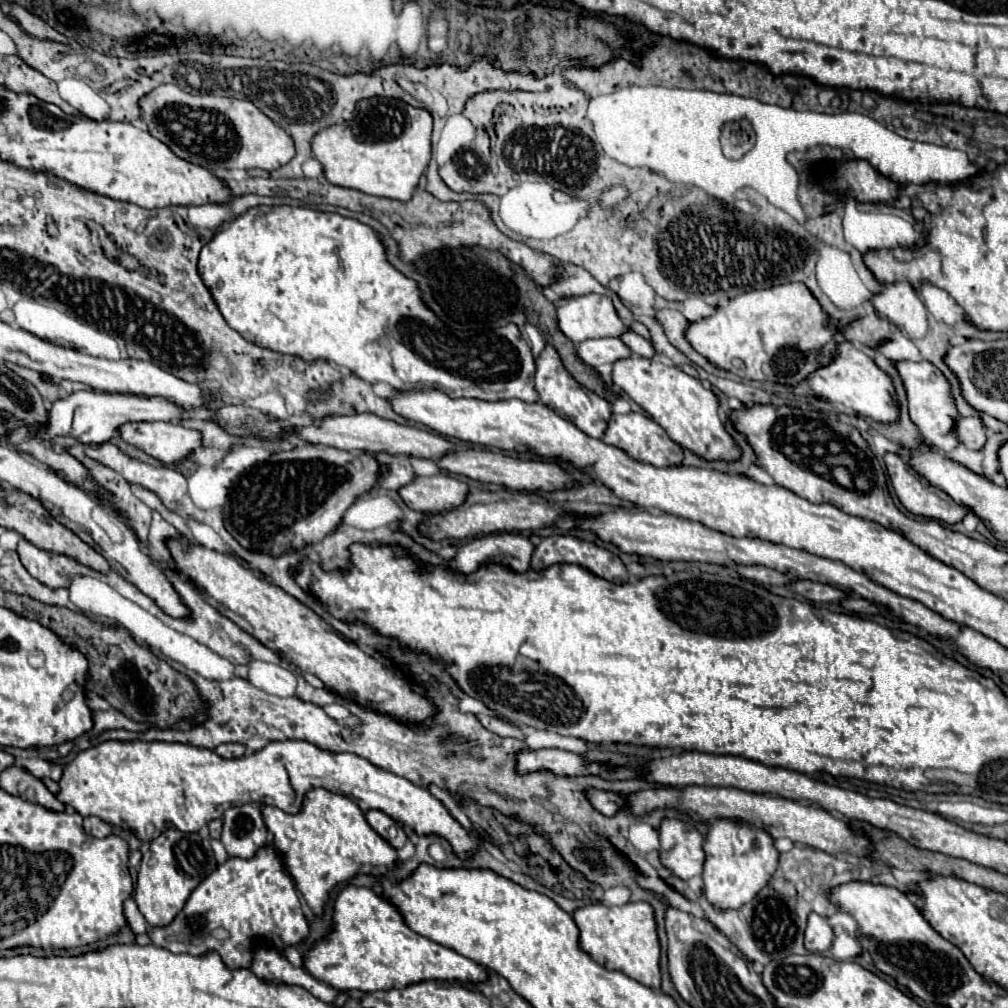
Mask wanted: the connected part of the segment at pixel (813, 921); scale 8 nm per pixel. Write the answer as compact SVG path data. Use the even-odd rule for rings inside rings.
M810 914L806 932L804 932L804 948L808 952L824 952L830 948L832 940L834 940L834 934L826 918L820 914Z

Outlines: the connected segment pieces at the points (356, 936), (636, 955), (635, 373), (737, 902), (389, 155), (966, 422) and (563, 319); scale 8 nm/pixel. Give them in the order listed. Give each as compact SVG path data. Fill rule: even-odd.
M352 884L342 888L332 906L332 920L332 932L314 942L314 946L302 954L302 960L304 970L310 972L310 976L340 992L406 988L408 984L422 980L482 982L488 978L484 966L412 932L402 920L400 912L372 888Z
M646 902L608 908L604 904L588 904L572 914L580 936L578 946L602 966L614 966L632 980L658 990L660 988L660 944L656 936L654 910Z
M642 356L618 360L614 364L612 380L642 410L646 410L652 416L652 420L658 422L666 430L666 434L682 448L688 448L690 452L708 462L740 460L742 450L738 448L734 438L726 432L726 426L718 416L718 398L712 390L704 388L700 380L684 374L678 368L670 368L660 364L658 360L648 360Z
M712 820L708 826L708 836L704 842L706 862L704 862L704 894L716 910L740 908L754 900L754 896L768 884L770 876L778 864L778 852L772 846L770 834L756 830L746 824L732 820Z
M374 96L358 102L354 120L346 124L334 124L318 132L312 138L312 152L314 158L318 158L320 164L324 166L324 174L332 184L354 188L372 196L384 196L406 202L414 194L418 180L430 162L430 134L432 134L432 116L428 110L414 108L398 98Z
M970 416L970 418L958 418L956 434L960 442L970 448L970 450L980 450L986 444L986 428L980 416Z
M586 294L570 298L566 306L558 308L560 330L574 342L606 336L622 336L630 328L620 320L612 298L602 294Z

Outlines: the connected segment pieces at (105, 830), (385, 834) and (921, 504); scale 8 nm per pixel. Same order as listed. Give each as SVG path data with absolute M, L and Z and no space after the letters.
M94 816L84 818L82 826L84 826L84 832L88 836L94 836L94 838L106 838L106 836L112 834L112 826L106 824L106 822L102 822L102 820L98 820L98 818L94 818Z
M370 810L364 816L366 816L368 824L372 826L372 830L378 832L392 848L400 850L406 844L406 840L408 840L406 832L402 830L402 826L394 818L390 818L390 816L386 816L384 812L378 812L378 810Z
M888 452L884 454L884 462L894 492L908 512L924 518L942 520L946 524L956 524L966 516L968 510L964 506L958 506L948 496L928 492L928 480L914 472L914 468L906 464L904 456Z

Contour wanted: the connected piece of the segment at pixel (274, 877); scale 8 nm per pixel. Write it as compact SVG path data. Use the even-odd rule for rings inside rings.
M272 844L258 850L250 860L228 858L220 864L188 898L184 910L162 928L148 928L152 944L172 952L188 952L200 956L208 950L216 950L228 968L250 968L252 948L250 942L256 936L270 940L280 952L286 946L300 944L308 936L308 922L298 900L294 880L284 870L280 854ZM214 930L226 930L228 938L218 940ZM168 934L180 934L186 942L166 942Z

